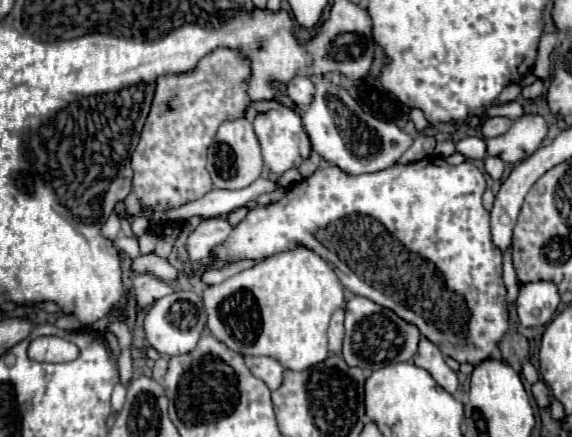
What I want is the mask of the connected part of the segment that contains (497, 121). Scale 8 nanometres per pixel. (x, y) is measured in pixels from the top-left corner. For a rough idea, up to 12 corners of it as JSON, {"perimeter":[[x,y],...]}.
{"perimeter":[[491,117],[483,121],[485,139],[503,135],[511,127],[507,117]]}

